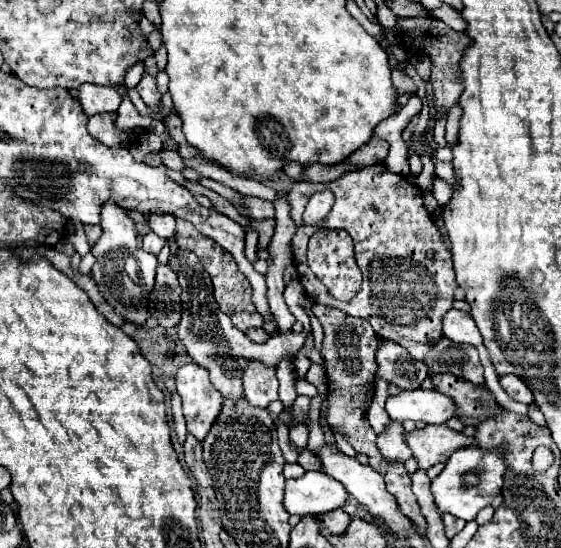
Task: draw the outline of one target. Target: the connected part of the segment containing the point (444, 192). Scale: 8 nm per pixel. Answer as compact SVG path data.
M435 179L435 185L433 185L433 197L437 199L437 203L441 205L441 207L445 207L447 203L449 203L449 199L451 199L451 189L449 189L449 185L443 181L443 179Z

